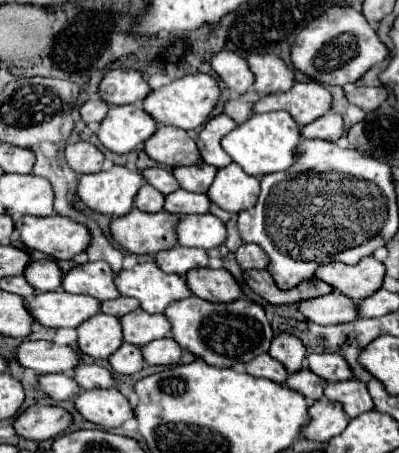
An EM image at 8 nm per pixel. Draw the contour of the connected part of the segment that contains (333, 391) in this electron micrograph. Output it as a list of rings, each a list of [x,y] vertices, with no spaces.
[[[358,379],[328,383],[324,389],[324,395],[330,401],[342,403],[348,417],[358,417],[360,413],[374,409],[374,401],[370,399],[370,393],[366,391],[366,383],[362,383]]]

